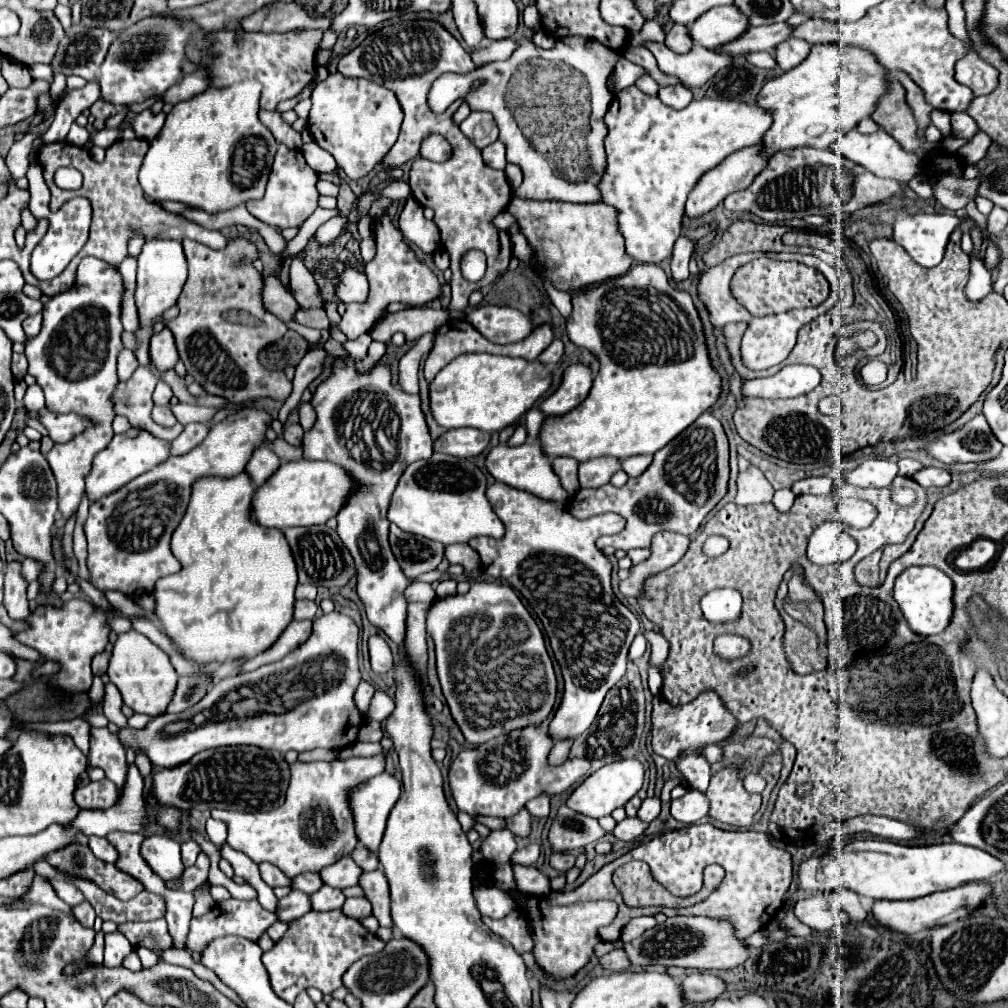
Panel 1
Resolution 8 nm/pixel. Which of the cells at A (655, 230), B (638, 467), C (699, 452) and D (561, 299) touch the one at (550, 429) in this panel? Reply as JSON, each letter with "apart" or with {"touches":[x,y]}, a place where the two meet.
{"A":{"touches":[647,263]},"B":{"touches":[636,455]},"C":{"touches":[680,431]},"D":{"touches":[572,306]}}

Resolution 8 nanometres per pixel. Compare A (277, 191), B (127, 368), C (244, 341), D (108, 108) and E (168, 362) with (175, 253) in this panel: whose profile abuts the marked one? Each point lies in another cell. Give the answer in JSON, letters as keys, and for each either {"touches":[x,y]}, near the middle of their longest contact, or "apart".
{"A":"apart","B":{"touches":[136,357]},"C":{"touches":[184,258]},"D":"apart","E":{"touches":[148,351]}}

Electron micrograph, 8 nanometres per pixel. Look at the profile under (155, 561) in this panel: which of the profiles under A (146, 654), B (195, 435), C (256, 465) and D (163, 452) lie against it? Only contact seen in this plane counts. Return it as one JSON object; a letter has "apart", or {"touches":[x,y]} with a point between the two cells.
{"A":"apart","B":{"touches":[195,446]},"C":{"touches":[251,456]},"D":{"touches":[132,479]}}

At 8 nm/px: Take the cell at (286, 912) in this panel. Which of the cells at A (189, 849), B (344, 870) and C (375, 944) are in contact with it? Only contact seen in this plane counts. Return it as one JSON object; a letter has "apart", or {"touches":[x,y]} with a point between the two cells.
{"A":"apart","B":"apart","C":{"touches":[299,917]}}

